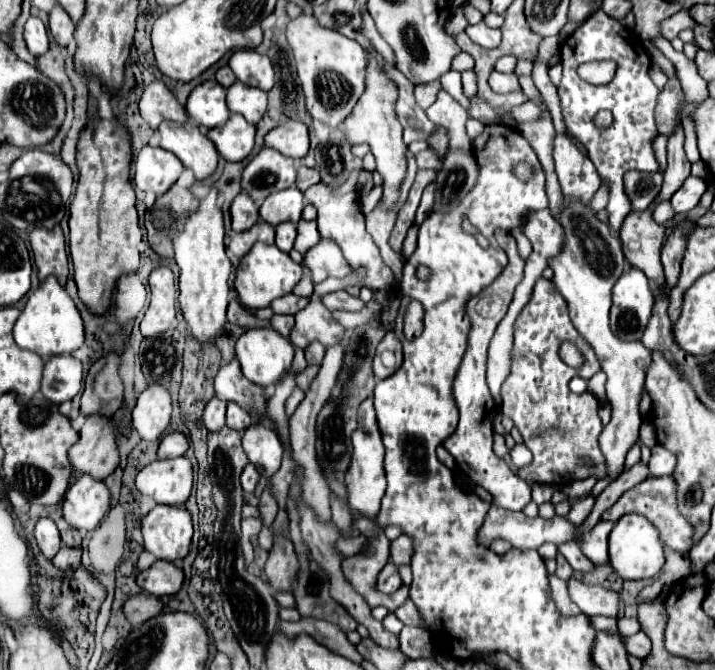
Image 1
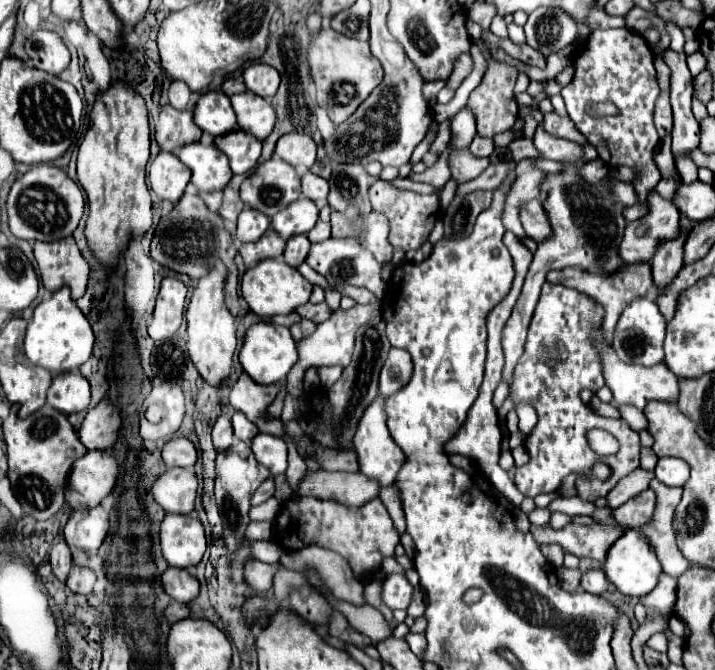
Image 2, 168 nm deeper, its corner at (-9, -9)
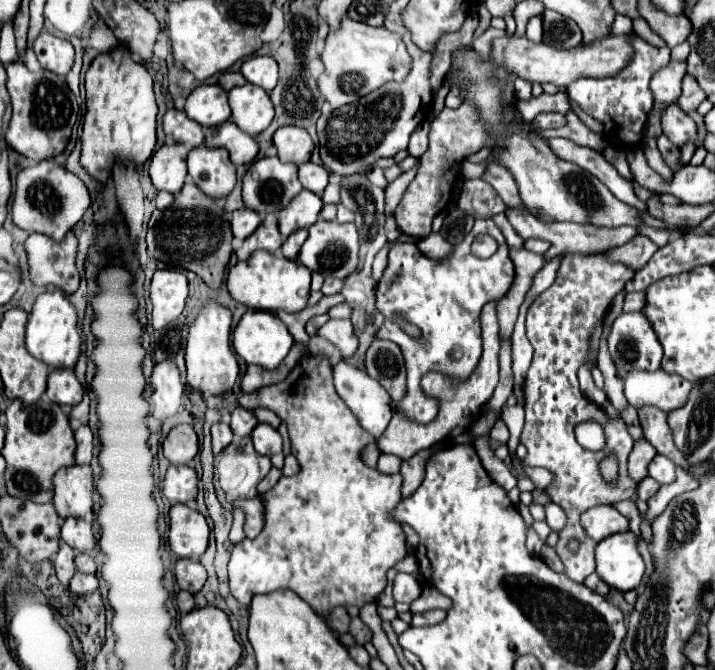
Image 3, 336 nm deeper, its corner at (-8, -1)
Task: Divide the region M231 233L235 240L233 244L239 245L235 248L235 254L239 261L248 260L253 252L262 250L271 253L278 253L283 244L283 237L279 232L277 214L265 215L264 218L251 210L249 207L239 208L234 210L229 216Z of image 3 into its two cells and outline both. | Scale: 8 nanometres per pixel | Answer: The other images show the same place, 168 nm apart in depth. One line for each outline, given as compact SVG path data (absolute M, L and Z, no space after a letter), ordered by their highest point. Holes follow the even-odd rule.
M249 207L234 210L229 216L231 233L235 240L233 244L239 245L260 227L263 217Z
M277 214L265 215L257 231L235 248L235 254L239 261L245 261L257 250L278 253L283 241L279 232Z

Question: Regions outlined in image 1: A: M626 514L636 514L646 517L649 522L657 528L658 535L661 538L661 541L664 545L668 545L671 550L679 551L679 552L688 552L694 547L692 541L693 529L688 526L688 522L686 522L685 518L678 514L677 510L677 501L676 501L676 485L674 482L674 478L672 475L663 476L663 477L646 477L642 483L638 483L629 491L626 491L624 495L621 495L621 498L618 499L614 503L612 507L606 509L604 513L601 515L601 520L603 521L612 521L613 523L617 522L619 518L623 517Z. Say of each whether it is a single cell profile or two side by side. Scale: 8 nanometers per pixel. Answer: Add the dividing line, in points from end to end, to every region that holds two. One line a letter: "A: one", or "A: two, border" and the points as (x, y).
A: one

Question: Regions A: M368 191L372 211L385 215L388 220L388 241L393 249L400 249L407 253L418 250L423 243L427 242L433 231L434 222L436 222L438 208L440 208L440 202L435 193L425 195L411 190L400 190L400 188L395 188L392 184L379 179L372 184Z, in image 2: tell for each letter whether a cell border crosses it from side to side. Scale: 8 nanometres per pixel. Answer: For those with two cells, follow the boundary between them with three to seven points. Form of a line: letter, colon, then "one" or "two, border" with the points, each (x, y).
A: one

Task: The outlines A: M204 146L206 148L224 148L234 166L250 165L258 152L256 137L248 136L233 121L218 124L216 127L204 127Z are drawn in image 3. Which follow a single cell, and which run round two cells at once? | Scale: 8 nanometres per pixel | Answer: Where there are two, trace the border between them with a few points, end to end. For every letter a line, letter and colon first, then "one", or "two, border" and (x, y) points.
A: one

